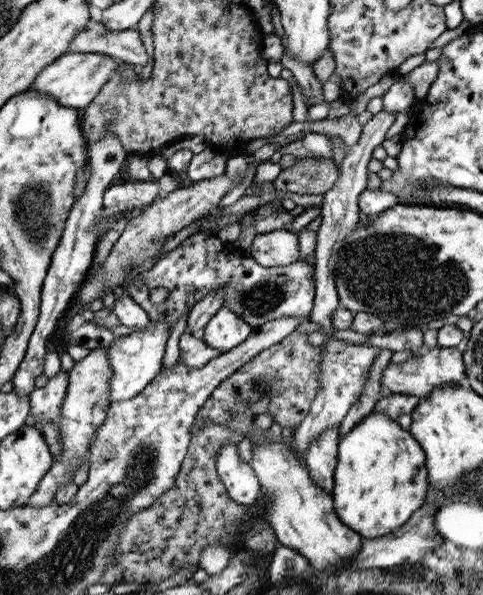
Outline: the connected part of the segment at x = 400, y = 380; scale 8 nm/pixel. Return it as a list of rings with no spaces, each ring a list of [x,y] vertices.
[[[437,346],[428,352],[421,352],[419,356],[410,357],[403,363],[390,362],[383,370],[381,381],[382,387],[387,393],[401,393],[416,395],[421,399],[431,393],[437,386],[447,384],[466,384],[466,373],[463,355],[456,347],[445,348]]]

